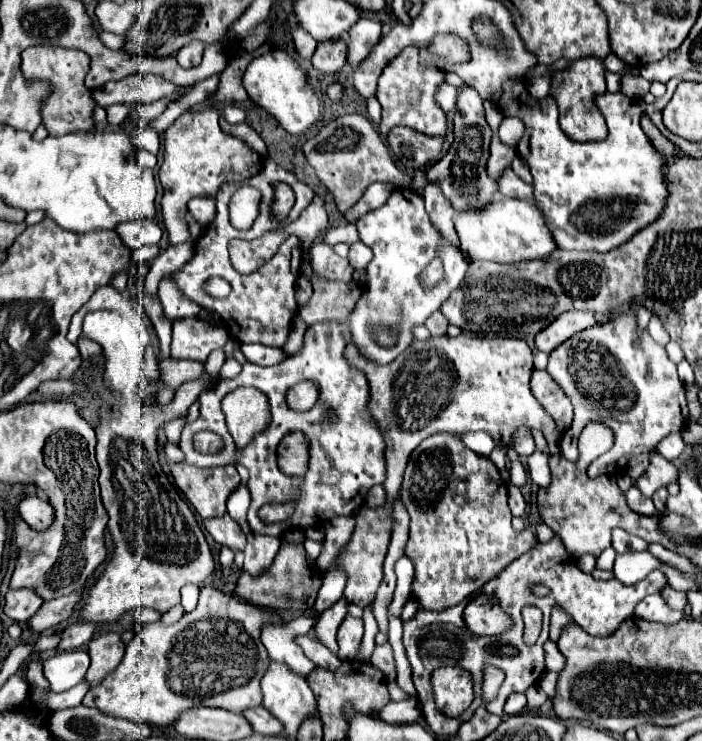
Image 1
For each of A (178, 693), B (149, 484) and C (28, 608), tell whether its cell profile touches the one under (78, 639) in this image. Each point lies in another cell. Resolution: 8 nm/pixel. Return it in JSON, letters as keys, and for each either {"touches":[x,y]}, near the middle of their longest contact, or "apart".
{"A":"apart","B":{"touches":[91,622]},"C":"apart"}

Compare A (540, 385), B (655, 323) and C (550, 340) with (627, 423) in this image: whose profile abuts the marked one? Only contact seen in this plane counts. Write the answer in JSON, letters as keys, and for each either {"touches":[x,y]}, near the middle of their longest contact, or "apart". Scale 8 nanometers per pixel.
{"A":{"touches":[573,412]},"B":{"touches":[654,340]},"C":{"touches":[573,335]}}

